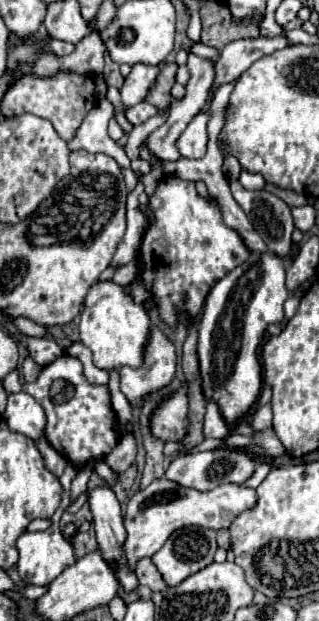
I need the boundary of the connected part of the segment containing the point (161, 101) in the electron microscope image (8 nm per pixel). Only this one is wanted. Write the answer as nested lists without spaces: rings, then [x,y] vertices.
[[[164,64],[160,76],[146,94],[146,102],[154,104],[158,110],[164,110],[168,106],[168,94],[174,84],[174,76],[176,76],[176,64]]]

